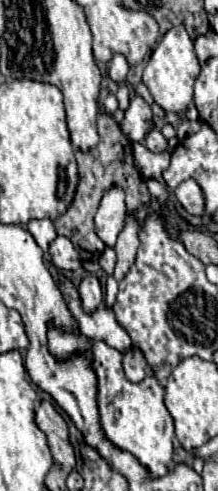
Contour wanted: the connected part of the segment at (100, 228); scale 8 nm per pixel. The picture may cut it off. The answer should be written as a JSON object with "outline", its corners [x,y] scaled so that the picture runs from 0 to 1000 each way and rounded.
{"outline":[[[500,379],[500,387],[482,387],[445,440],[436,440],[436,468],[445,481],[491,497],[491,501],[528,501],[546,473],[573,460],[573,391],[546,379]]]}

